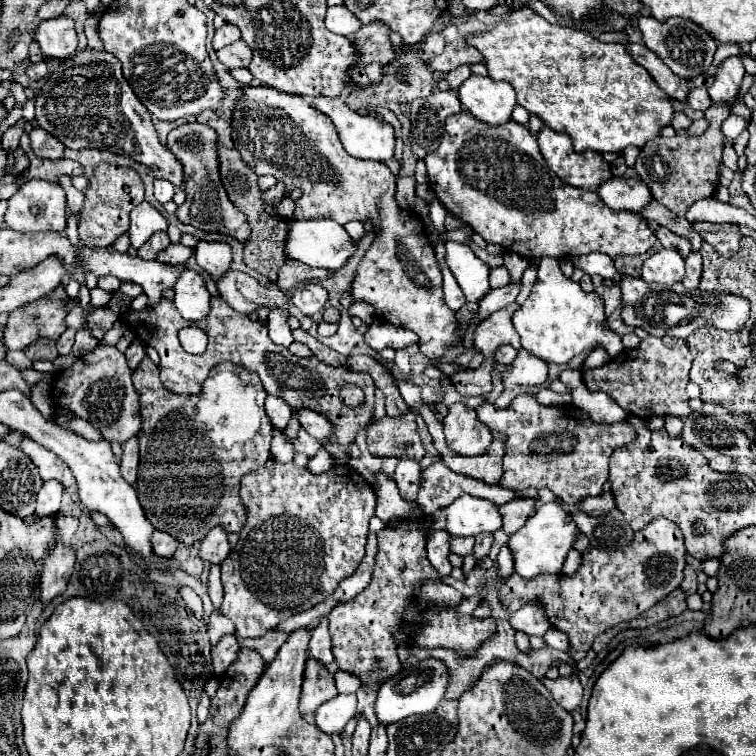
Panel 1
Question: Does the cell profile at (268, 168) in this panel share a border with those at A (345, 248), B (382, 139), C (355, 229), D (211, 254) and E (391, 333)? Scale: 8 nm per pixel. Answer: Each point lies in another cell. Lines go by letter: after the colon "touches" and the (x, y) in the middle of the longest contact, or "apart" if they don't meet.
A: touches (319, 219)
B: touches (339, 135)
C: touches (353, 220)
D: apart
E: touches (400, 326)

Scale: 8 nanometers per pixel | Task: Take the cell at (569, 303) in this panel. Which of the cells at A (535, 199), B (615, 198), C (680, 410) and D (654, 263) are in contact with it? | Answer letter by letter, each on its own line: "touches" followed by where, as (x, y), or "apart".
A: touches (550, 257)
B: apart
C: touches (617, 355)
D: apart

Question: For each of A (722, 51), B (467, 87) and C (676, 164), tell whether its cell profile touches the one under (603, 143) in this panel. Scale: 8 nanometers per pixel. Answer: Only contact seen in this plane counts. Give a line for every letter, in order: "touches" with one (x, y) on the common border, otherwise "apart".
A: apart
B: touches (509, 84)
C: touches (649, 140)

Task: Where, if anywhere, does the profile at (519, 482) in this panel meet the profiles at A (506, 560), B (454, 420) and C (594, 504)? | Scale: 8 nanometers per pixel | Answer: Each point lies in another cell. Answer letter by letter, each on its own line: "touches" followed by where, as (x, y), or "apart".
A: apart
B: touches (484, 422)
C: touches (591, 495)

